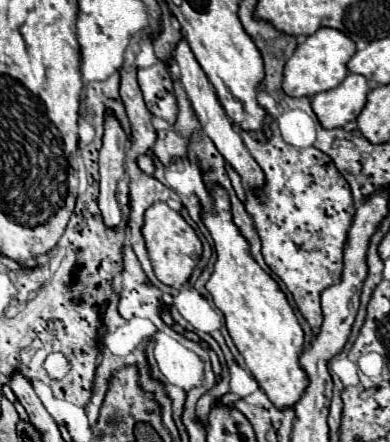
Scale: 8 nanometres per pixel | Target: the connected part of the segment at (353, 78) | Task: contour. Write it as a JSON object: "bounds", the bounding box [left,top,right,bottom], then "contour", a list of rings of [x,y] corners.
{"bounds":[311,73,367,129],"contour":[[[351,73],[339,87],[329,89],[325,93],[317,93],[311,101],[311,107],[323,129],[347,127],[347,123],[355,121],[361,113],[367,93],[367,79],[361,79],[361,75]]]}

